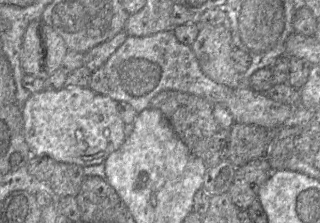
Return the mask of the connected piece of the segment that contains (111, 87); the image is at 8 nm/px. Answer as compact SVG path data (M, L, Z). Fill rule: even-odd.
M173 31L144 37L128 36L108 60L92 72L89 88L116 102L130 104L137 113L148 108L151 100L165 90L194 94L212 104L224 105L234 90L206 76L191 47L182 44Z

